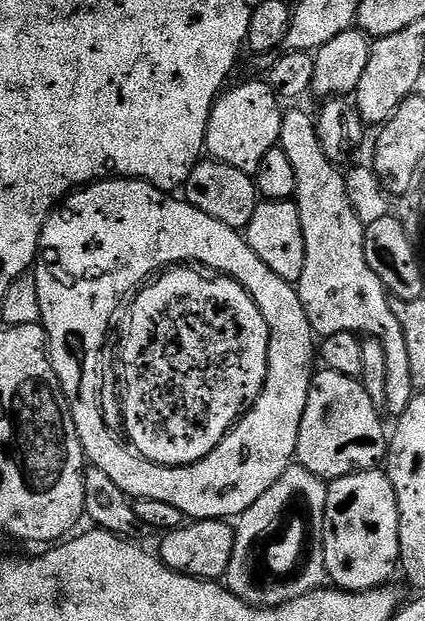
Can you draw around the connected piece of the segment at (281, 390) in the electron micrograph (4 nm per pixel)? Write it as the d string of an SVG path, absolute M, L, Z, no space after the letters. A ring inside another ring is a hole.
M104 179L67 195L48 217L38 249L32 277L36 281L36 293L40 293L41 324L46 330L50 364L70 403L72 421L76 425L87 464L91 468L100 469L131 500L165 501L175 509L180 509L182 516L190 521L230 521L243 515L250 505L256 505L256 501L260 501L260 497L264 497L264 493L276 485L276 481L295 462L300 421L308 405L312 378L310 362L313 359L315 362L316 359L316 328L308 321L308 313L304 313L297 286L272 273L272 269L268 269L268 265L264 265L264 261L252 253L242 231L234 231L224 225L224 221L216 221L216 217L208 217L208 213L187 203L185 198L156 189L140 179ZM175 265L197 265L202 269L211 267L214 270L211 272L238 282L251 295L252 301L263 314L268 325L270 344L266 384L254 406L238 419L202 460L182 467L167 467L146 460L132 446L121 439L122 444L110 432L110 427L118 429L123 426L122 405L117 390L106 391L102 395L102 350L106 347L110 318L117 313L118 302L130 290L129 295L141 288L155 273Z

